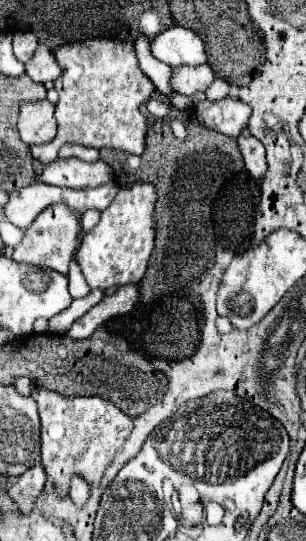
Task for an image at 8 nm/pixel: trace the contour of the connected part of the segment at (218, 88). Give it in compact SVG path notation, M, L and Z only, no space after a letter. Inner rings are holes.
M218 77L218 79L212 83L212 89L206 91L206 97L208 97L208 101L220 101L220 99L228 97L228 93L230 93L230 85L228 85L224 79Z

